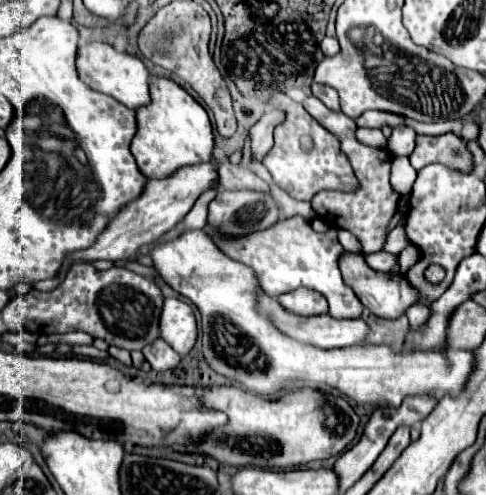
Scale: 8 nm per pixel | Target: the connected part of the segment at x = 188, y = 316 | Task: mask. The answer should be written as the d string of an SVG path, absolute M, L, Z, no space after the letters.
M164 299L160 315L160 337L180 355L186 355L196 343L196 319L190 303L180 299Z

